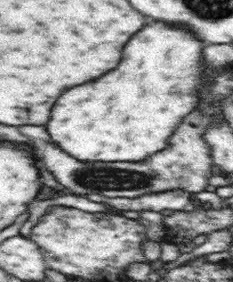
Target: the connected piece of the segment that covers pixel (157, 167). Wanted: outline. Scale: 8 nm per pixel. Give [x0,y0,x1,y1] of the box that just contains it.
[38,108,212,198]

